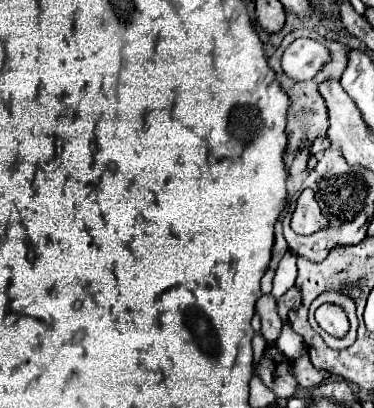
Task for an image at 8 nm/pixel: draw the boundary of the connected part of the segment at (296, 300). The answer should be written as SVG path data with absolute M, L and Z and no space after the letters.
M292 286L282 298L278 298L278 312L284 320L288 320L288 310L298 306L300 306L300 290L296 286Z

